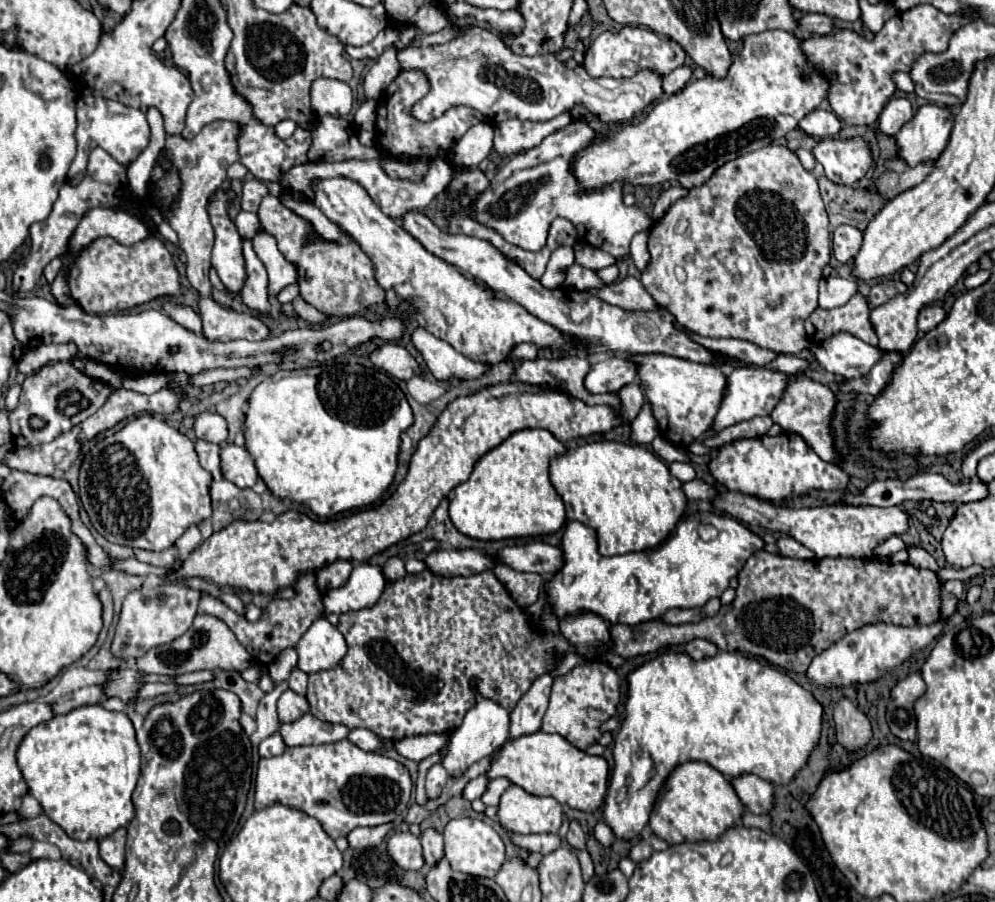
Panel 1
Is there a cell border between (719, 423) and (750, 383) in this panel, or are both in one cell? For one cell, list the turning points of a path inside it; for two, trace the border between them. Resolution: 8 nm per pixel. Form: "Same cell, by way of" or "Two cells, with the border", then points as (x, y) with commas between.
Same cell, by way of (745, 396)

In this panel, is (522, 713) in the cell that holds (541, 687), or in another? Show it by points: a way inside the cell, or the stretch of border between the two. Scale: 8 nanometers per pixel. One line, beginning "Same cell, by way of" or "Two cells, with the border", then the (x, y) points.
Same cell, by way of (522, 705)

